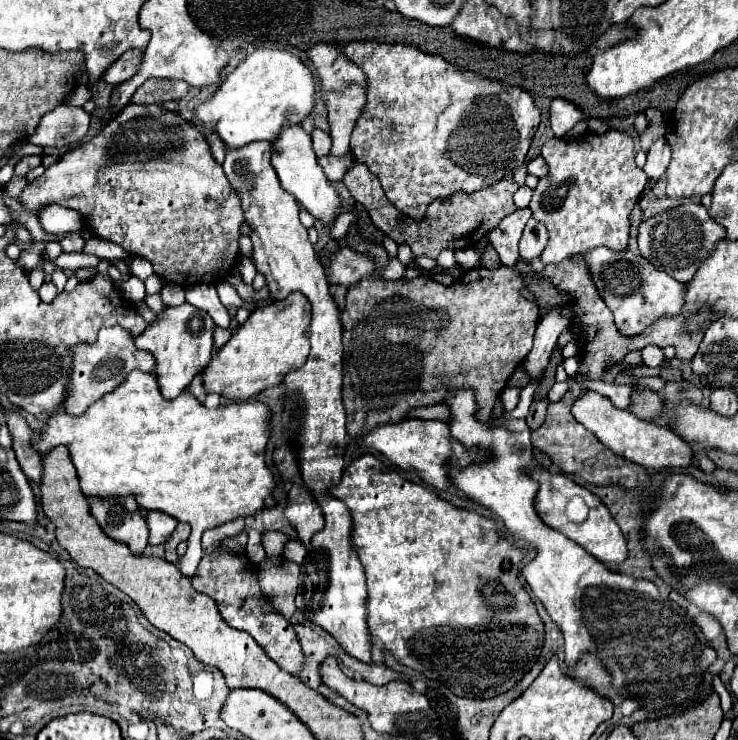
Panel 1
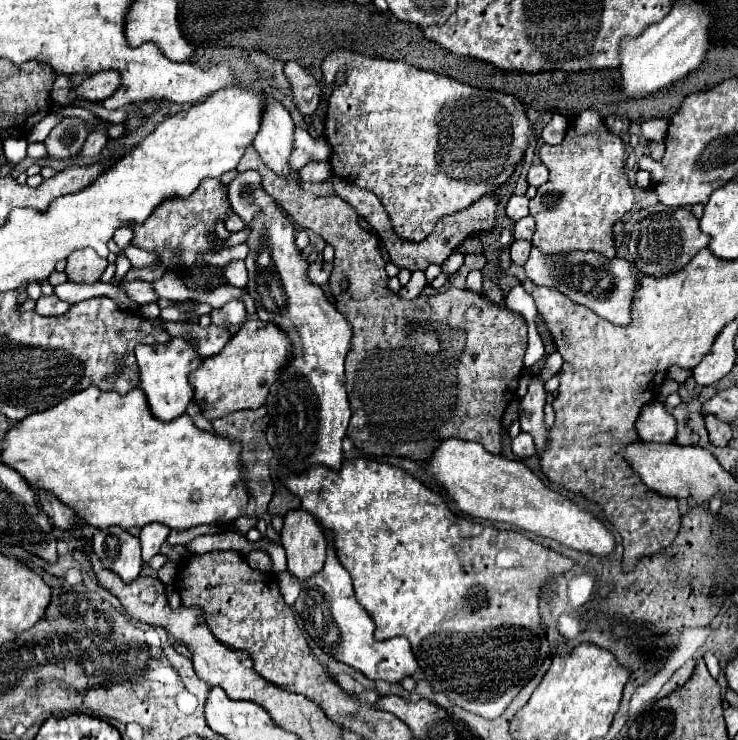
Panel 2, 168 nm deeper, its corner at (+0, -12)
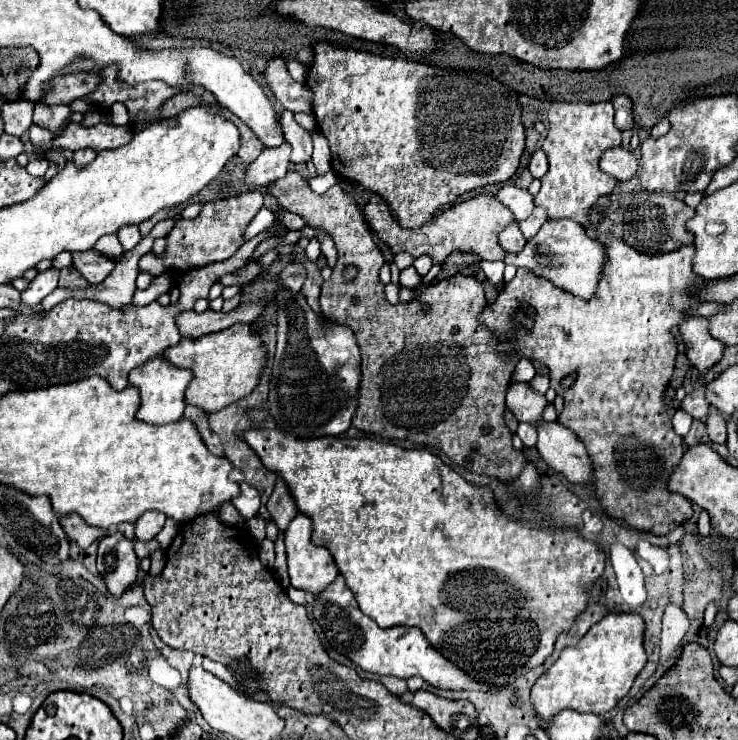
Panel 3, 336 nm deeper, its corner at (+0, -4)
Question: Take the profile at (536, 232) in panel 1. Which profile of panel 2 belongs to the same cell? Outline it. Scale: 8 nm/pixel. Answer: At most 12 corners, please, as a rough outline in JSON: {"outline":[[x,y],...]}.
{"outline":[[515,240],[509,248],[511,262],[523,266],[531,242]]}

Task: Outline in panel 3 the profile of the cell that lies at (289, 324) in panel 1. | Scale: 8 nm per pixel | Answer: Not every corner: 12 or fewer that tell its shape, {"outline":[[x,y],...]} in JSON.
{"outline":[[253,324],[163,352],[193,372],[185,402],[217,412],[257,386],[267,346]]}

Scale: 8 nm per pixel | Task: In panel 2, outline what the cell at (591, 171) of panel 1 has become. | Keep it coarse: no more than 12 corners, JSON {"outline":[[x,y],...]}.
{"outline":[[593,110],[543,146],[533,246],[613,258],[635,202],[623,140]]}

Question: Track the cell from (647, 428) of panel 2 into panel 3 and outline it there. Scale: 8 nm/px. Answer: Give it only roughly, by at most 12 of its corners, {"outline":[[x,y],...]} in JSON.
{"outline":[[677,410],[669,422],[683,438],[691,428],[691,416]]}

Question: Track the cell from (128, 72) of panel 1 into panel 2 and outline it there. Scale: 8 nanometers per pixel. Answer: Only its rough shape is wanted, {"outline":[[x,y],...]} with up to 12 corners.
{"outline":[[99,72],[69,92],[71,100],[103,102],[119,86],[117,72]]}

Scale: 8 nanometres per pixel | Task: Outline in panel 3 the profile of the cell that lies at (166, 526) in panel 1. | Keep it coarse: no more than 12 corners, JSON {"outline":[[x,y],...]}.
{"outline":[[145,512],[135,522],[135,538],[153,540],[163,524],[165,514]]}

